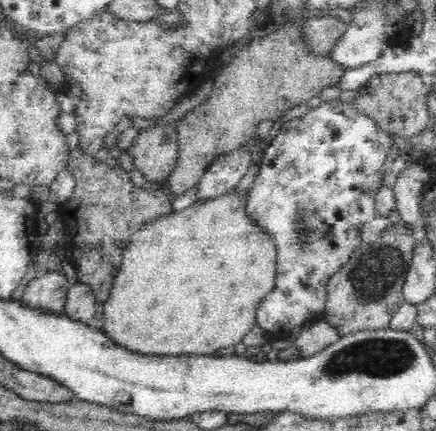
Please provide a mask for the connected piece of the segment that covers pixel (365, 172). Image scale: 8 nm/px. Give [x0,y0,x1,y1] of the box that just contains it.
[249,100,391,337]

